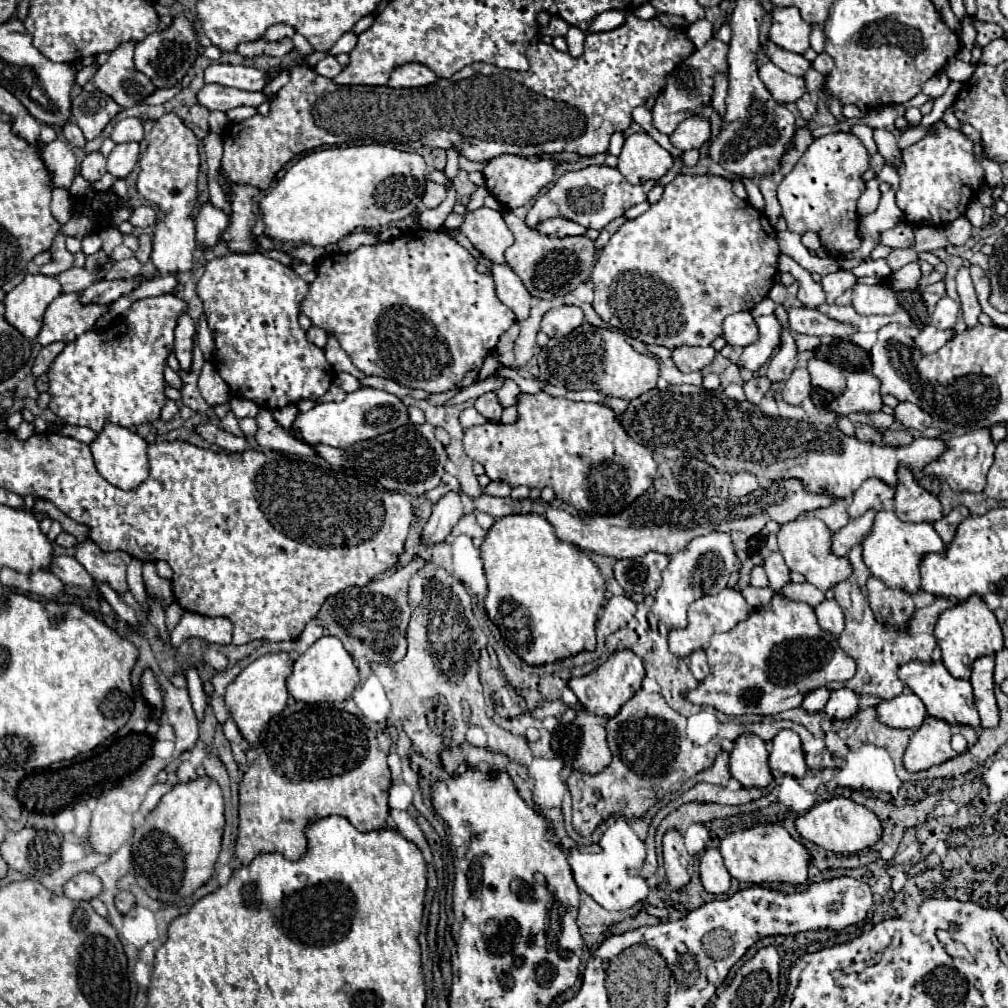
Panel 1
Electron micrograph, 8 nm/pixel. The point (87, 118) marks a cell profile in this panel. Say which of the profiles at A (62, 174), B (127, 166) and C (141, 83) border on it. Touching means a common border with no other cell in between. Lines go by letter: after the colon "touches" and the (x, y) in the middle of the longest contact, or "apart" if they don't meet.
A: apart
B: apart
C: touches (110, 97)

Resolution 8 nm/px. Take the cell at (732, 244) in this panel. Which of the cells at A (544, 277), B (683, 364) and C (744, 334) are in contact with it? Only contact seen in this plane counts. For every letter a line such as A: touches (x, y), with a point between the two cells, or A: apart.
A: touches (594, 264)
B: touches (691, 345)
C: touches (729, 315)

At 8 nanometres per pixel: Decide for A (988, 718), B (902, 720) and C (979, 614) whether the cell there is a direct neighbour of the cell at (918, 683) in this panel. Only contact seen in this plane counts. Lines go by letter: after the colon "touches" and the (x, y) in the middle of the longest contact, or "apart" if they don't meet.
A: touches (975, 704)
B: touches (919, 698)
C: touches (951, 674)

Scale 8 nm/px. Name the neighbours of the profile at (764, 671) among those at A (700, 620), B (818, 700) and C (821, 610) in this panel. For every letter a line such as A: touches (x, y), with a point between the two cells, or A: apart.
A: touches (731, 628)
B: touches (809, 692)
C: touches (819, 624)

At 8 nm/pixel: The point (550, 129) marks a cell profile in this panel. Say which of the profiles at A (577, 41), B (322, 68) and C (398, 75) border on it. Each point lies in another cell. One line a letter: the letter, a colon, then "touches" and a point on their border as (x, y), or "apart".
A: touches (583, 49)
B: touches (321, 75)
C: touches (412, 87)

